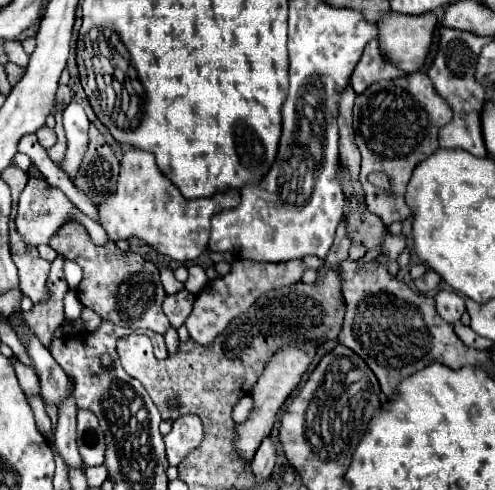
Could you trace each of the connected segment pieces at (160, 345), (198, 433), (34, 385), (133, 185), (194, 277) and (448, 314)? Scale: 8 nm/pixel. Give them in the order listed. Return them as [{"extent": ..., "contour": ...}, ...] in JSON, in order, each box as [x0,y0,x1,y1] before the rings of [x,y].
[{"extent":[144,330,168,358],"contour":[[[144,330],[144,334],[152,340],[154,352],[160,352],[160,358],[166,358],[168,356],[168,350],[166,350],[166,344],[164,344],[164,336],[162,334],[156,334],[152,330]]]},{"extent":[164,416,204,466],"contour":[[[182,416],[180,420],[176,420],[172,424],[172,430],[164,436],[168,464],[178,466],[186,458],[186,454],[200,444],[202,436],[204,436],[204,428],[200,418]]]},{"extent":[14,362,38,394],"contour":[[[18,362],[18,364],[14,364],[14,372],[16,372],[18,382],[26,394],[38,394],[38,378],[32,372],[32,368]]]},{"extent":[98,148,240,262],"contour":[[[126,148],[116,192],[98,204],[98,222],[114,242],[138,238],[158,248],[158,252],[170,256],[172,260],[188,262],[198,258],[208,248],[212,216],[222,210],[232,210],[240,204],[238,192],[232,194],[236,196],[230,196],[230,192],[218,192],[210,198],[186,200],[180,190],[168,178],[164,178],[152,152]]]},{"extent":[184,266,208,296],"contour":[[[190,266],[188,272],[190,272],[190,276],[188,276],[188,280],[184,282],[184,290],[188,290],[190,294],[196,296],[196,294],[206,286],[208,276],[206,276],[204,268],[200,268],[200,266]]]},{"extent":[434,290,466,322],"contour":[[[438,290],[434,294],[436,298],[436,310],[438,314],[446,320],[446,322],[458,322],[460,316],[464,314],[466,306],[464,306],[464,298],[458,296],[456,292],[448,292],[448,290]]]}]

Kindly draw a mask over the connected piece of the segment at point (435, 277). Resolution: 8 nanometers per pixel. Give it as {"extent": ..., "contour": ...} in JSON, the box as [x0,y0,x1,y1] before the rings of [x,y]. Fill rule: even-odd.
{"extent":[416,270,440,294],"contour":[[[428,270],[422,278],[416,278],[416,288],[424,294],[432,294],[436,292],[438,282],[440,282],[440,274],[436,274],[434,270]]]}

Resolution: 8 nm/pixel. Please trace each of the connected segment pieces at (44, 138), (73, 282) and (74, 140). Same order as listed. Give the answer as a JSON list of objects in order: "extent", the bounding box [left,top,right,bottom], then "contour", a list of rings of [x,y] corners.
[{"extent":[36,126,56,150],"contour":[[[42,126],[42,128],[36,132],[36,136],[38,136],[40,146],[44,146],[46,150],[56,142],[56,134],[54,134],[54,130],[48,128],[48,126]]]},{"extent":[64,260,82,290],"contour":[[[66,260],[64,262],[64,274],[66,274],[66,280],[68,280],[70,290],[76,290],[78,284],[80,284],[80,278],[82,278],[80,266],[76,262],[72,262],[72,260]]]},{"extent":[60,102,88,180],"contour":[[[72,102],[70,106],[64,108],[62,122],[68,146],[60,162],[60,168],[70,176],[70,180],[74,180],[88,148],[88,118],[84,108],[78,102]]]}]

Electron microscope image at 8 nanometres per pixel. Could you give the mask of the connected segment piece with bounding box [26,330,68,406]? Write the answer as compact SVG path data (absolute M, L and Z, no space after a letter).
M26 330L26 334L28 334L26 350L28 350L30 358L34 360L36 370L40 372L42 392L44 392L44 396L46 396L48 402L54 402L58 406L60 400L66 396L68 376L60 368L60 364L52 358L52 354L44 346L40 346L40 342L36 342L36 336L32 336L28 330Z

